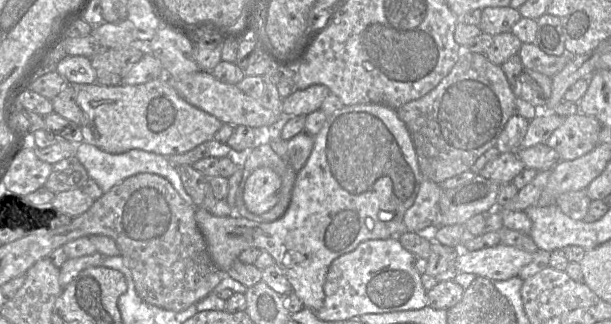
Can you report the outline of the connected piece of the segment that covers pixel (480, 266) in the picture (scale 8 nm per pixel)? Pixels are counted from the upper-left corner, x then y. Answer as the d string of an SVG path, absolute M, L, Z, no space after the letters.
M499 243L476 251L459 250L458 272L475 274L491 281L508 280L517 276L529 264L534 254Z

